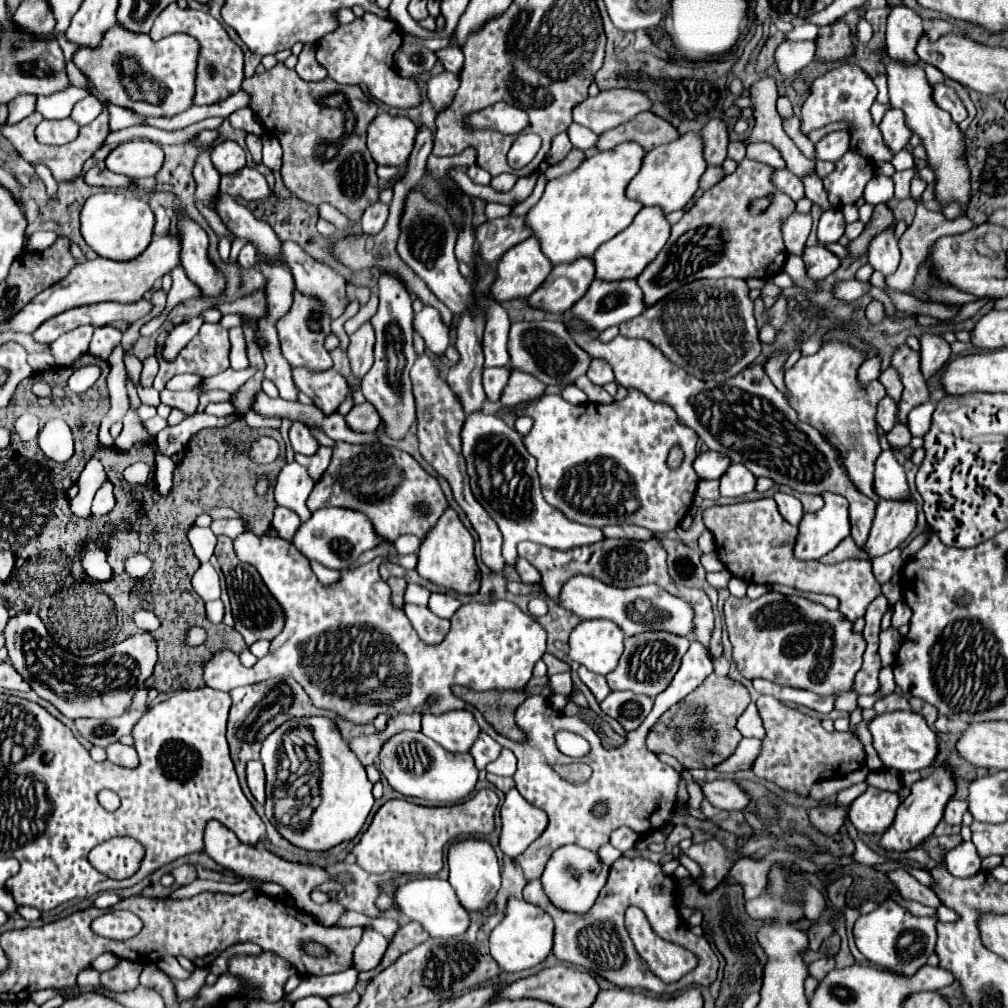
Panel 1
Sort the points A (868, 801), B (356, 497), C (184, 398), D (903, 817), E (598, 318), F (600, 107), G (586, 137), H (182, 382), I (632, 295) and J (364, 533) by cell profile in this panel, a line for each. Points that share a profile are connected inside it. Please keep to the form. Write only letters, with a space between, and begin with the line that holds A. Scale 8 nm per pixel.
A
B
C
D
E I
F
G
H
J

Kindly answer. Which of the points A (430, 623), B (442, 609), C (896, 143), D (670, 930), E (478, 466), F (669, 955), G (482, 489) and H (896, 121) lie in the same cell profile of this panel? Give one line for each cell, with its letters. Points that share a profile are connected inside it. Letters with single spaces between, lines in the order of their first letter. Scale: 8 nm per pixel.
A
B
C H
D
E G
F

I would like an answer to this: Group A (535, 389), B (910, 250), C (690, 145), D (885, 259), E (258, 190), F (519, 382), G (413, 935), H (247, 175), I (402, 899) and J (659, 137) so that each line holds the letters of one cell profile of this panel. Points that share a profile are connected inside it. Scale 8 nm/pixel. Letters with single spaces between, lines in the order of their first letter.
A F
B
C
D
E H
G
I
J

